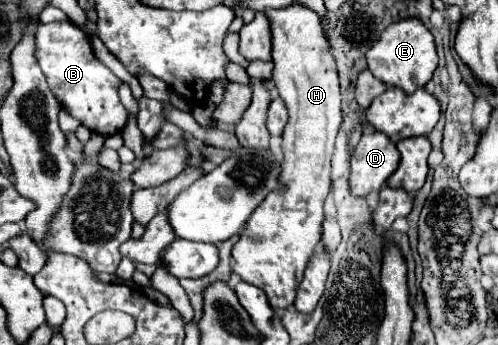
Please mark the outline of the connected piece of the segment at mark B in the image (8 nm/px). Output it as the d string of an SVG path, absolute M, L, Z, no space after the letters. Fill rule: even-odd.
M55 21L47 25L39 25L37 29L37 61L43 69L47 83L63 109L81 121L87 129L101 133L101 135L113 135L119 133L127 121L127 109L123 107L117 87L119 77L111 73L109 67L105 67L93 53L91 39L85 31L81 31L77 25L69 21Z

